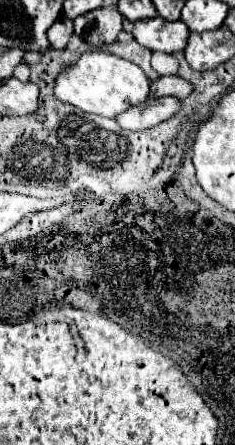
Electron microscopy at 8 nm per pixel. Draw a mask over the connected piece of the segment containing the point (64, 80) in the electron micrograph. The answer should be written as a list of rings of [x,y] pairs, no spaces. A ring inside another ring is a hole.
[[[89,51],[81,53],[81,57],[73,65],[69,65],[69,69],[59,73],[59,79],[55,79],[53,93],[59,101],[75,105],[85,113],[113,119],[115,115],[127,111],[133,105],[143,103],[149,97],[149,79],[141,67],[127,59],[105,51]]]

